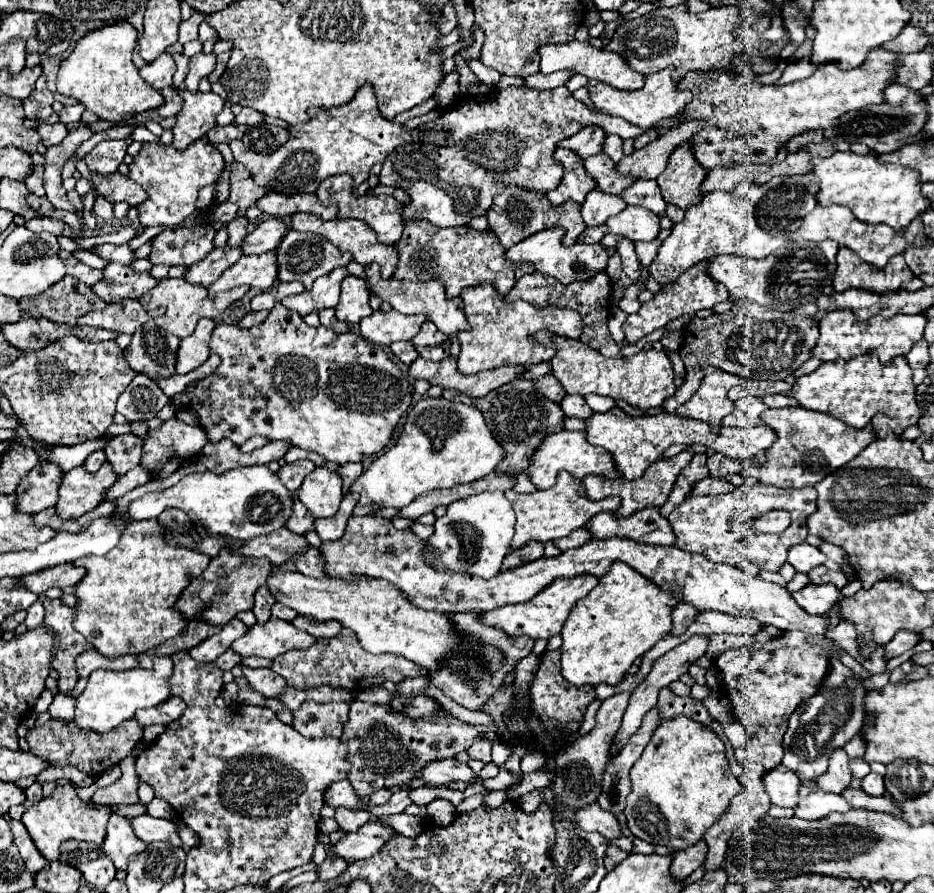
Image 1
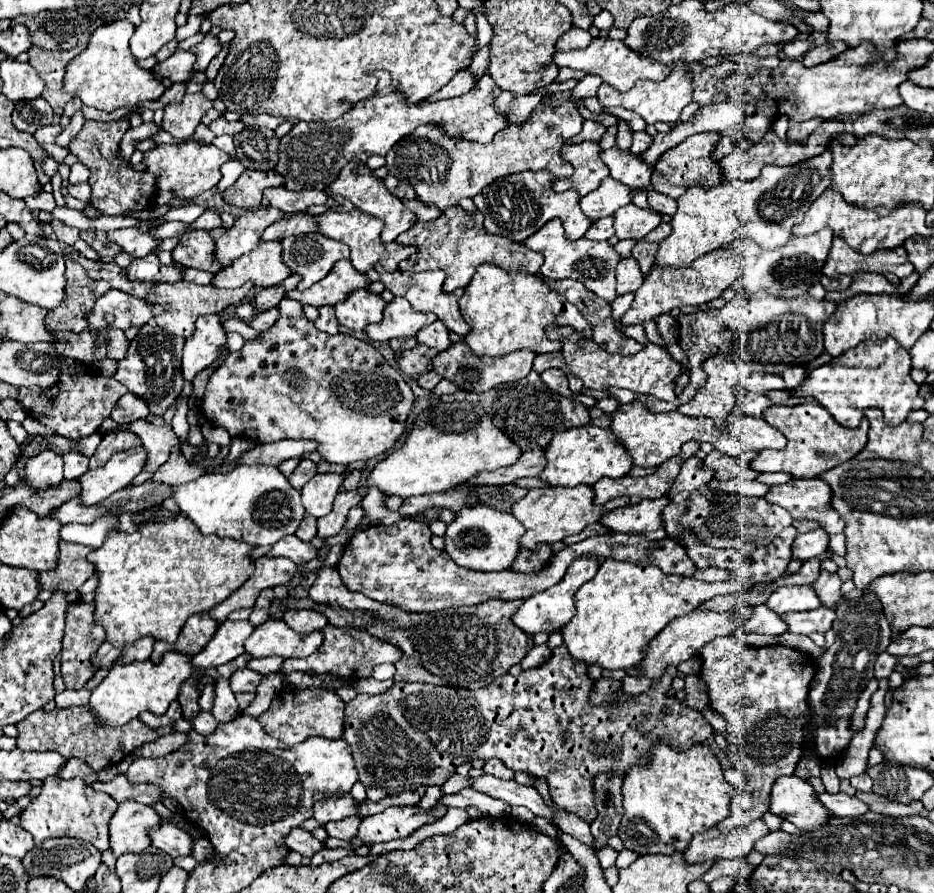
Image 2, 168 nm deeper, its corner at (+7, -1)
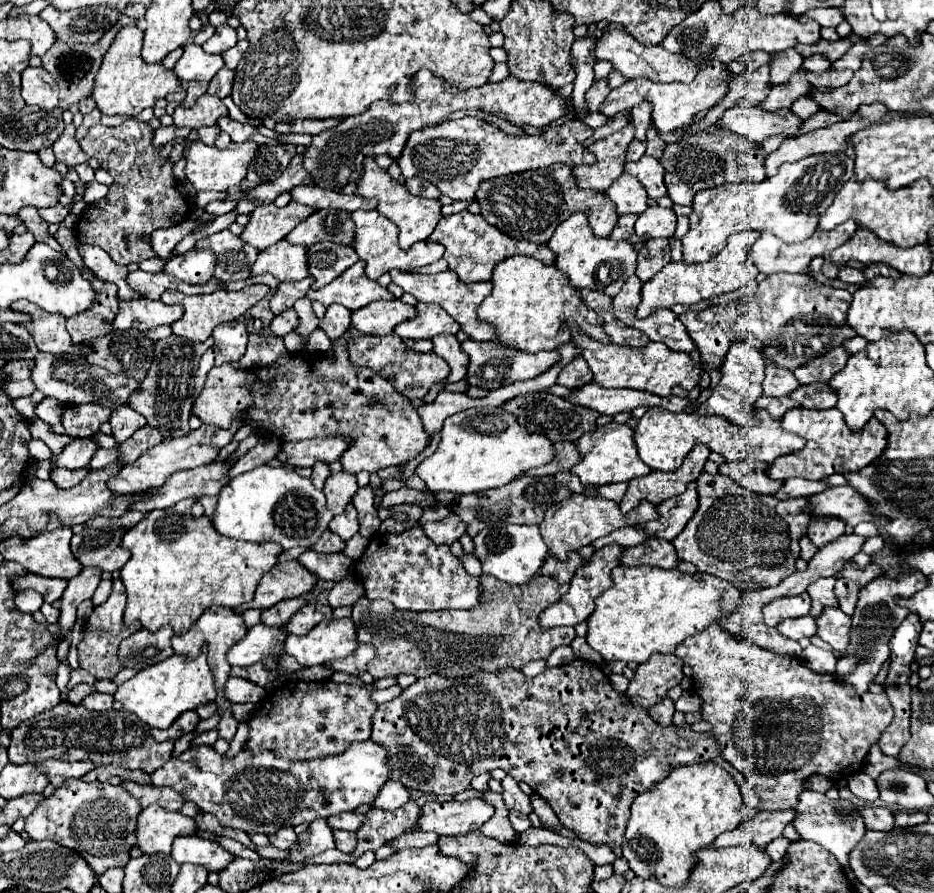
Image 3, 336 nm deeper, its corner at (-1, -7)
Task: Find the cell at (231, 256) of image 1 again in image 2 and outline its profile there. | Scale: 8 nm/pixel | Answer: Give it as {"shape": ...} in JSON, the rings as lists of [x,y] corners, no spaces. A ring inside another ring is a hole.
{"shape":[[[255,209],[255,211],[243,211],[231,229],[223,237],[215,241],[215,261],[221,267],[229,267],[235,259],[249,253],[259,245],[259,237],[271,223],[281,219],[279,209]]]}

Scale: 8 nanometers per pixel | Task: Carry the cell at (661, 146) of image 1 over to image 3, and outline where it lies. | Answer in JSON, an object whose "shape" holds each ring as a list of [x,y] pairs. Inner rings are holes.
{"shape":[[[733,107],[725,111],[717,123],[733,133],[751,139],[757,145],[775,135],[789,139],[797,137],[803,127],[803,119],[797,117],[791,109],[767,111],[763,107]]]}

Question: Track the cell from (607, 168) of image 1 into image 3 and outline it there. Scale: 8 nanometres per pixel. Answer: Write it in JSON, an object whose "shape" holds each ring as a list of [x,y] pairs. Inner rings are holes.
{"shape":[[[643,155],[639,161],[627,163],[625,171],[629,175],[635,175],[641,181],[641,185],[645,187],[645,191],[651,199],[659,199],[659,197],[667,195],[667,189],[663,183],[663,167],[655,157]]]}

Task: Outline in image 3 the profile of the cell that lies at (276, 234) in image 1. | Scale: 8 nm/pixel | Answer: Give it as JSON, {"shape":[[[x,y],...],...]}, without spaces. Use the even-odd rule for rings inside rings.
{"shape":[[[321,209],[299,223],[287,237],[291,245],[313,245],[331,241],[337,245],[353,245],[353,219],[341,209]]]}

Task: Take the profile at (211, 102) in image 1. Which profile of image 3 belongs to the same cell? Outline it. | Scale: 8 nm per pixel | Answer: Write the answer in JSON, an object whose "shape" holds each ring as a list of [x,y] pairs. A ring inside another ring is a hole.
{"shape":[[[201,95],[193,107],[175,107],[173,121],[175,127],[189,127],[189,129],[199,129],[203,125],[215,125],[221,115],[227,115],[227,107],[217,95]]]}

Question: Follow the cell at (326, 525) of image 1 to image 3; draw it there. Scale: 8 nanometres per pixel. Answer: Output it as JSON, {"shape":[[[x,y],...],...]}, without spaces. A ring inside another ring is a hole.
{"shape":[[[349,503],[349,507],[345,507],[345,511],[341,515],[335,515],[333,517],[333,521],[329,523],[329,529],[333,533],[337,533],[343,541],[349,541],[359,531],[357,509],[353,507],[353,503]]]}

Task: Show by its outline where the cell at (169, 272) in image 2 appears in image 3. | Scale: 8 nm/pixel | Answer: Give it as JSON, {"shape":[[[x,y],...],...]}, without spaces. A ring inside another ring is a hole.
{"shape":[[[191,249],[191,251],[171,259],[167,263],[165,271],[191,285],[207,283],[213,277],[213,251]]]}

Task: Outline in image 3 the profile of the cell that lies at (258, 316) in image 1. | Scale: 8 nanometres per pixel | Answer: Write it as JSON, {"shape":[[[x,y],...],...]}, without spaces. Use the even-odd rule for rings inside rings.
{"shape":[[[289,309],[289,311],[281,313],[281,315],[277,315],[277,317],[271,321],[271,325],[269,325],[269,327],[271,327],[273,335],[277,335],[277,337],[285,337],[287,333],[295,331],[297,323],[299,323],[299,319],[297,319],[295,309]]]}

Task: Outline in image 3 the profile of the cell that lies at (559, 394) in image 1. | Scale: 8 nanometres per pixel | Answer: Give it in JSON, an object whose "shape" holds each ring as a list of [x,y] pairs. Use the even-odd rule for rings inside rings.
{"shape":[[[577,355],[571,363],[567,363],[561,369],[561,373],[557,377],[557,383],[563,385],[563,387],[575,389],[575,387],[581,387],[583,383],[589,383],[591,379],[593,379],[593,373],[589,371],[585,359],[581,359],[581,355]]]}

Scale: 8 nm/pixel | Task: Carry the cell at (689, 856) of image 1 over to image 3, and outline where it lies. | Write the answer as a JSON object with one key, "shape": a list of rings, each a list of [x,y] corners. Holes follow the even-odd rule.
{"shape":[[[761,811],[749,823],[741,823],[737,829],[721,833],[711,847],[735,847],[747,841],[765,847],[779,837],[789,823],[793,823],[793,811]]]}

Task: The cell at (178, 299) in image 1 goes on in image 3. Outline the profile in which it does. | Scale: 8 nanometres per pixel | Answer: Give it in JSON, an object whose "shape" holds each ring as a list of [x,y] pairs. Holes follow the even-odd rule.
{"shape":[[[249,285],[241,291],[215,291],[211,295],[183,295],[177,291],[165,291],[161,295],[161,301],[163,303],[179,303],[185,307],[183,317],[171,325],[175,335],[191,339],[191,341],[205,341],[207,337],[211,337],[211,333],[217,325],[239,319],[249,307],[253,307],[257,301],[261,301],[267,293],[269,293],[267,285]]]}

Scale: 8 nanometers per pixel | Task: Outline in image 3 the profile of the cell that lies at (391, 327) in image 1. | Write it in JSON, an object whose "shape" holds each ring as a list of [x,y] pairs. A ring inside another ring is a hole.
{"shape":[[[417,303],[417,317],[401,323],[395,333],[401,339],[433,339],[441,333],[457,333],[461,327],[439,305]]]}

